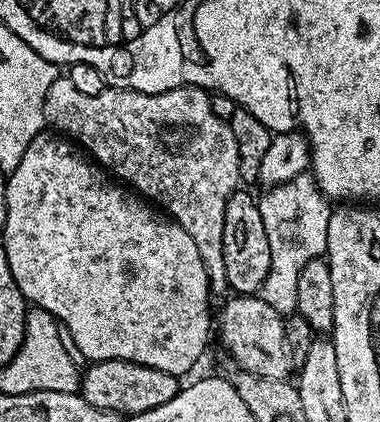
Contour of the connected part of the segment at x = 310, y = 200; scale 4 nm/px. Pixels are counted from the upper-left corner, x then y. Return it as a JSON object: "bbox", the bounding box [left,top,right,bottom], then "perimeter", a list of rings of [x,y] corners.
{"bbox":[258,172,333,315],"perimeter":[[[308,172],[270,188],[266,193],[269,194],[259,199],[258,205],[260,215],[263,216],[267,241],[271,246],[271,271],[268,272],[259,295],[277,313],[288,315],[296,312],[296,290],[303,267],[325,253],[327,226],[333,209],[312,174]]]}

